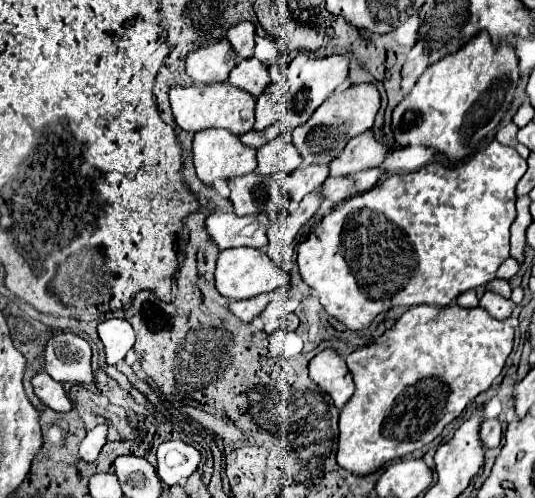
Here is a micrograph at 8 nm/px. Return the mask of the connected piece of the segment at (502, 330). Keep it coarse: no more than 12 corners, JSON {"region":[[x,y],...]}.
{"region":[[410,307],[346,359],[336,461],[434,441],[502,373],[514,329]]}

